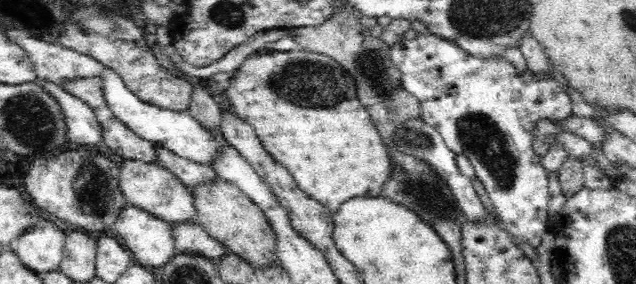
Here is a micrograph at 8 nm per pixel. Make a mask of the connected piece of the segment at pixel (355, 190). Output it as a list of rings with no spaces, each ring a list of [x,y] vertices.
[[[294,49],[292,51],[258,51],[249,55],[242,65],[233,73],[230,79],[230,87],[226,89],[227,98],[230,103],[234,105],[234,115],[237,115],[242,121],[248,123],[254,128],[255,134],[258,139],[261,140],[262,145],[266,148],[266,151],[276,160],[278,160],[287,171],[293,176],[293,179],[297,183],[297,186],[309,195],[312,199],[319,201],[322,205],[326,206],[326,209],[330,210],[330,213],[336,213],[336,210],[340,209],[344,202],[348,202],[349,199],[364,197],[380,197],[381,191],[384,189],[384,181],[390,179],[390,171],[394,171],[393,160],[390,161],[389,152],[386,151],[384,143],[382,143],[382,137],[378,133],[378,129],[374,127],[368,111],[360,105],[360,101],[357,97],[357,82],[345,69],[331,57],[327,55],[312,53],[309,51],[302,51],[300,49]]]

